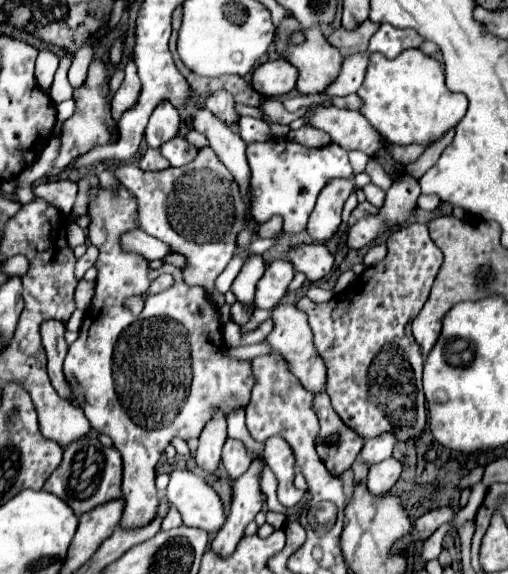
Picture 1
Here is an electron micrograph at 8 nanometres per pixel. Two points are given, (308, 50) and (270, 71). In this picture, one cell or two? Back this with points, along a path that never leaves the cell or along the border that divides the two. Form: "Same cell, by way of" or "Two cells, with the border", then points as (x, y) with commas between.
Two cells, with the border (278, 56), (291, 62), (292, 66), (298, 69), (298, 79), (294, 92)

